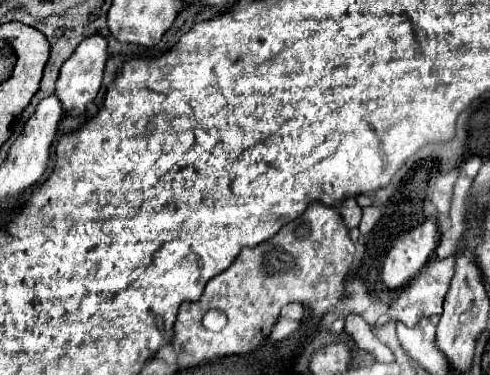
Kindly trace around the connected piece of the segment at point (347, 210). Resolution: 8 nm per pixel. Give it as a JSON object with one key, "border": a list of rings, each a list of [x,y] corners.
{"border":[[[348,197],[348,199],[338,207],[338,213],[340,213],[340,217],[342,217],[342,221],[344,221],[344,225],[346,225],[348,229],[358,227],[362,209],[358,207],[358,203],[356,203],[354,197]]]}

